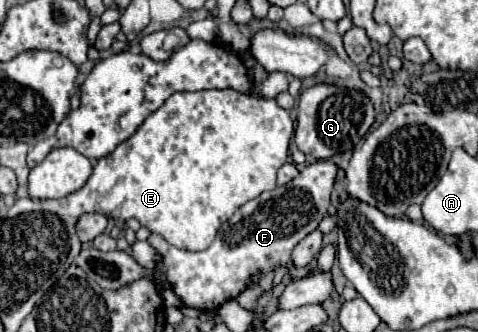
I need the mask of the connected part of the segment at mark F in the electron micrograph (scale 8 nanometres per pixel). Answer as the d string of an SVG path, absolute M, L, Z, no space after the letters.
M318 160L314 164L308 164L286 186L264 192L238 208L236 214L218 230L214 244L204 252L180 250L164 242L164 238L160 238L158 234L150 234L150 246L162 256L164 280L170 282L174 294L182 300L184 306L196 310L216 310L226 300L238 298L238 294L248 288L250 278L256 272L266 274L270 270L278 270L290 260L294 246L318 228L330 204L334 178L334 162Z

